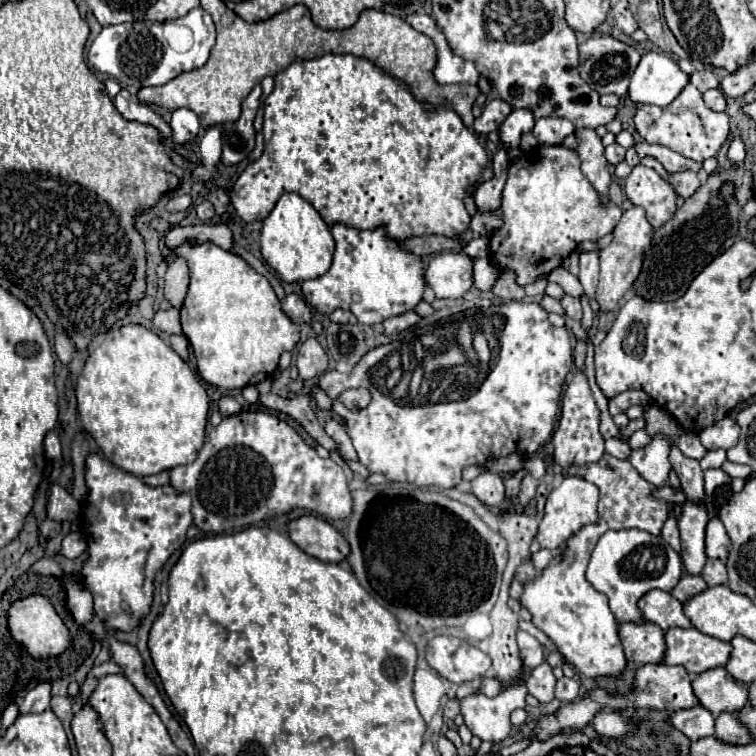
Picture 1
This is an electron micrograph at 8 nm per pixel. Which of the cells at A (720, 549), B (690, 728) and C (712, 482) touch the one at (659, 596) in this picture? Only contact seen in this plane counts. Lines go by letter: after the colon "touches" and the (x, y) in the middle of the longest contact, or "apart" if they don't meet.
A: apart
B: apart
C: apart

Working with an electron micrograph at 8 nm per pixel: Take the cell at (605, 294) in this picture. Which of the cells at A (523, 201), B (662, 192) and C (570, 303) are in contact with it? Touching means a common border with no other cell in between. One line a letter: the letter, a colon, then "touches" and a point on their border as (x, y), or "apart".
A: touches (617, 221)
B: touches (645, 215)
C: apart

